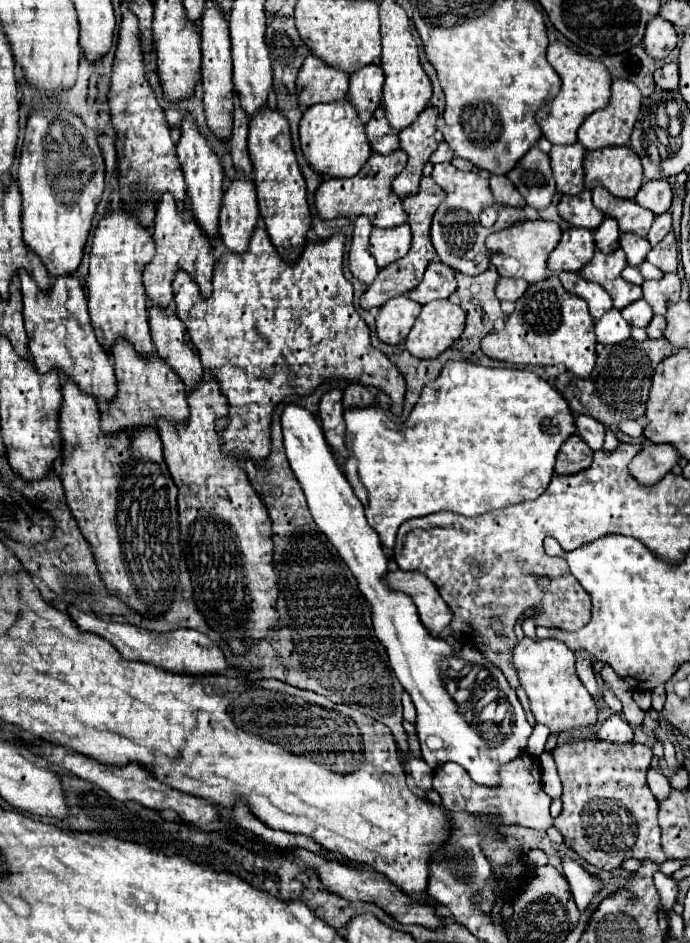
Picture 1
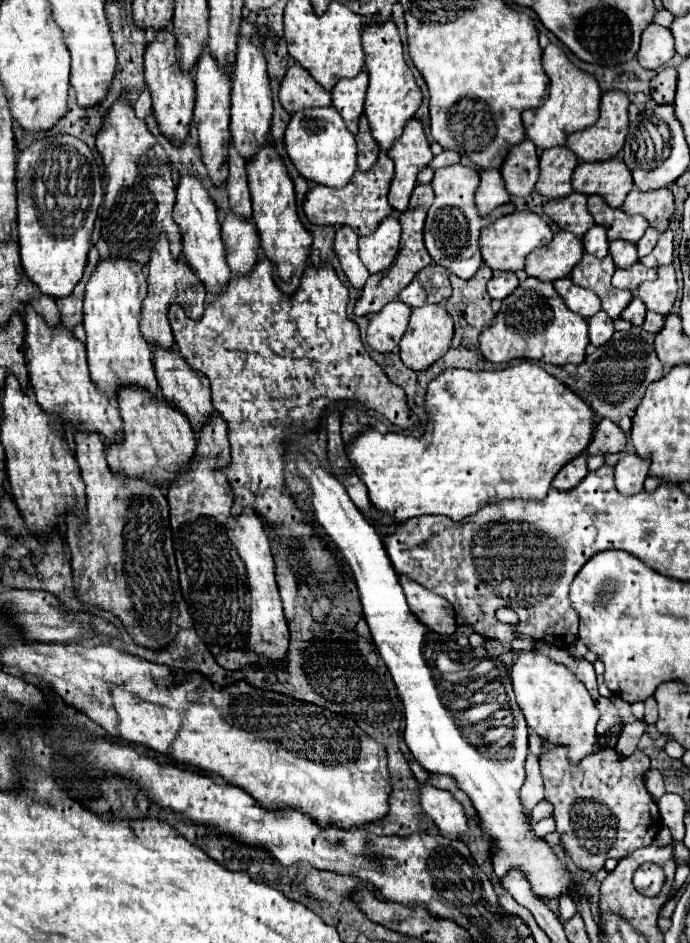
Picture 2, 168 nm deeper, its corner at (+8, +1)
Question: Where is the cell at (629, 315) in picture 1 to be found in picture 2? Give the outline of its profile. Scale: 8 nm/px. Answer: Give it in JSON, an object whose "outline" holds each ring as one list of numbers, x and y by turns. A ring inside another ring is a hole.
{"outline":[[633,297,633,301,625,307,625,311,621,313,621,319,623,321,629,321,633,325,643,325,643,319,645,319,645,303,639,299,639,297]]}

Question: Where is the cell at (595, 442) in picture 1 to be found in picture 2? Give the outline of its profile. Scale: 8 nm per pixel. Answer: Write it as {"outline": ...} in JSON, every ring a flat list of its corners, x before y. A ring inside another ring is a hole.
{"outline":[[597,419,595,427,593,427,593,435,591,441,585,449,587,455,595,455,595,453,617,453,625,447,625,435,623,431,607,419]]}

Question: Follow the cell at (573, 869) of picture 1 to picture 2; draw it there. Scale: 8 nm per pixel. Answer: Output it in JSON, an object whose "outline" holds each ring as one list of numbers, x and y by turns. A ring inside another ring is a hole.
{"outline":[[568,895,559,898,559,913,561,919,570,919,577,913,577,909]]}

